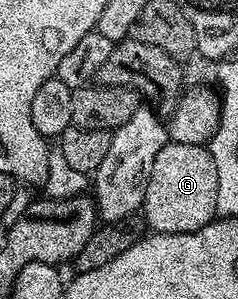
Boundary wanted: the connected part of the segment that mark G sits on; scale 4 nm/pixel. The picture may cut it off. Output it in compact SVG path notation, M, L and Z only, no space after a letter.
M168 141L157 154L144 186L146 192L141 216L152 233L184 234L199 231L218 215L217 164L206 145Z

